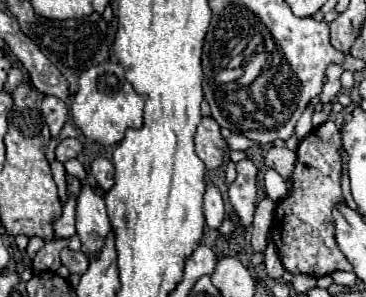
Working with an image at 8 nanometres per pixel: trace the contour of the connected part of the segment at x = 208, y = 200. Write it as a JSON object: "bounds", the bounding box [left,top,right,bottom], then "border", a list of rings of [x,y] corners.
{"bounds":[203,183,225,229],"border":[[[207,183],[205,195],[203,195],[203,211],[205,211],[205,219],[207,225],[211,229],[217,229],[225,217],[225,209],[223,209],[223,199],[221,199],[221,191],[217,189],[217,185]]]}

